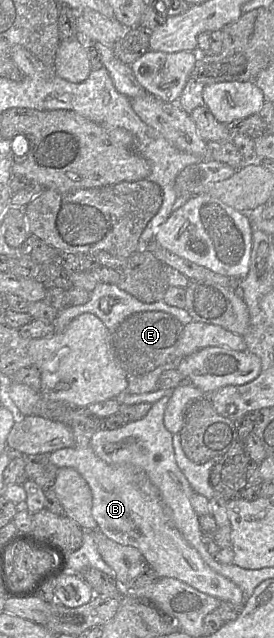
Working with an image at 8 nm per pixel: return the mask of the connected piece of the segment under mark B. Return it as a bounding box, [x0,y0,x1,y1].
[48,428,248,605]

